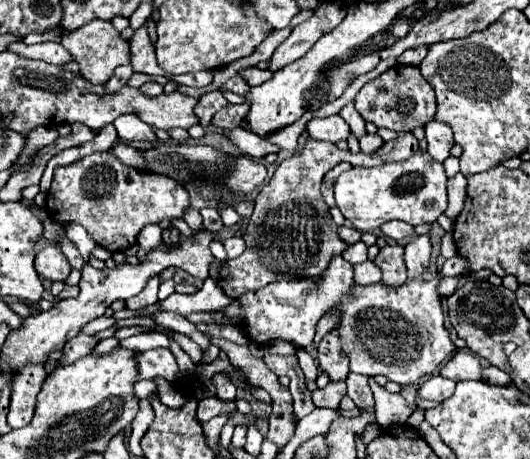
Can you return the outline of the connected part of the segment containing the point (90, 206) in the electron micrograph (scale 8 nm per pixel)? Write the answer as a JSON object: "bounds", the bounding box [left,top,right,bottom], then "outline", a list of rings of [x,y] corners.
{"bounds":[46,151,190,253],"outline":[[[110,151],[92,153],[70,165],[56,167],[46,197],[46,211],[52,221],[62,225],[82,225],[96,245],[110,253],[126,251],[136,245],[138,233],[150,223],[160,223],[162,219],[184,219],[188,207],[190,197],[180,183],[156,173],[140,173],[140,169],[120,163]]]}

